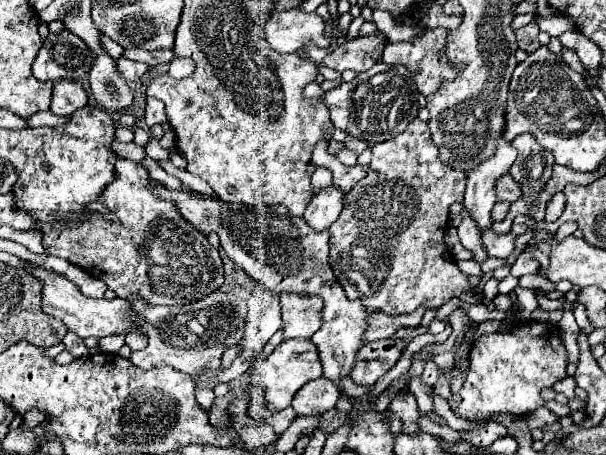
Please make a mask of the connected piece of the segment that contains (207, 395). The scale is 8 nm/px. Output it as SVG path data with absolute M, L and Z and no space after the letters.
M199 386L197 388L197 402L203 410L209 410L213 406L213 400L215 400L213 388L209 388L209 386Z

